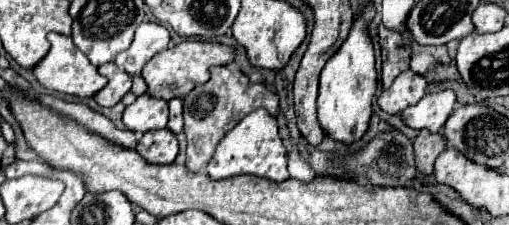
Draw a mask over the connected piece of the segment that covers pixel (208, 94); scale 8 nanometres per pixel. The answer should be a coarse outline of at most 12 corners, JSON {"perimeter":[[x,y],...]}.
{"perimeter":[[212,67],[184,97],[186,169],[200,173],[220,139],[278,95],[242,71]]}

